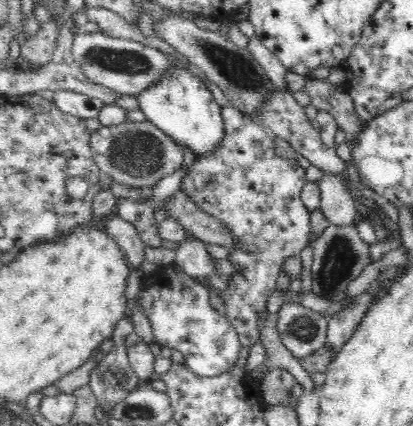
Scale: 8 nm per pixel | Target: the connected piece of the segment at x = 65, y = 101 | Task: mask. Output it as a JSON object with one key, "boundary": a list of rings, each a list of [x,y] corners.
{"boundary":[[[66,90],[55,91],[53,102],[62,113],[80,119],[96,119],[100,108],[105,105],[97,97],[88,97],[84,93]]]}

